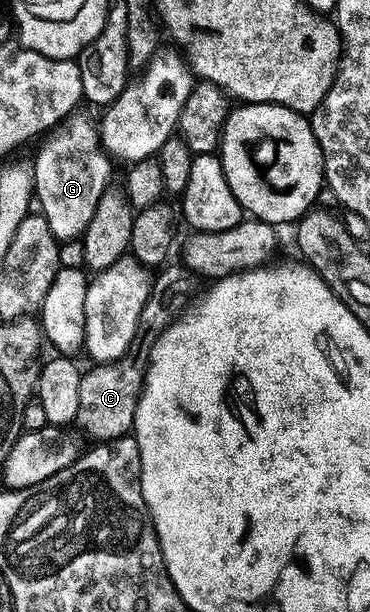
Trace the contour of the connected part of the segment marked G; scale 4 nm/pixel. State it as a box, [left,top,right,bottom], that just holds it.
[32,118,112,241]

